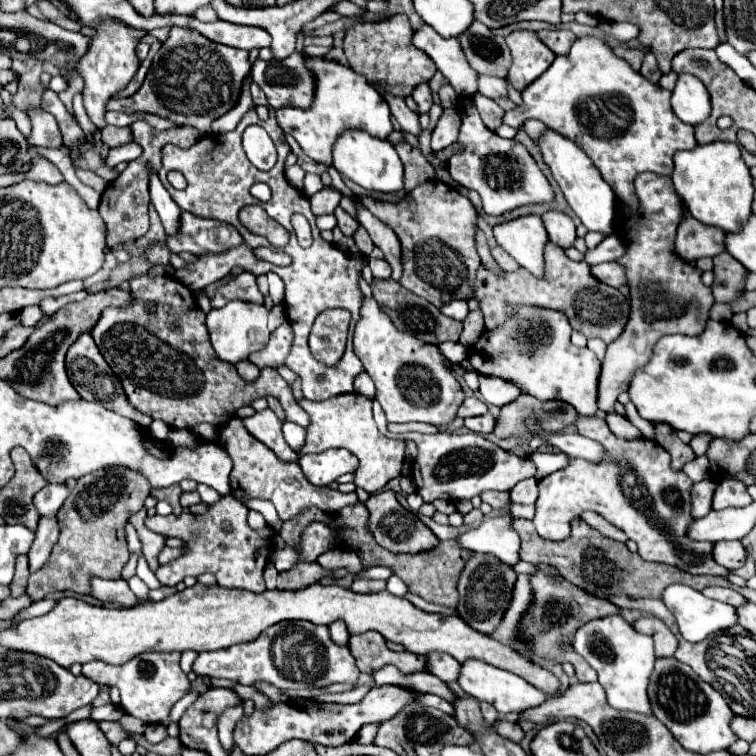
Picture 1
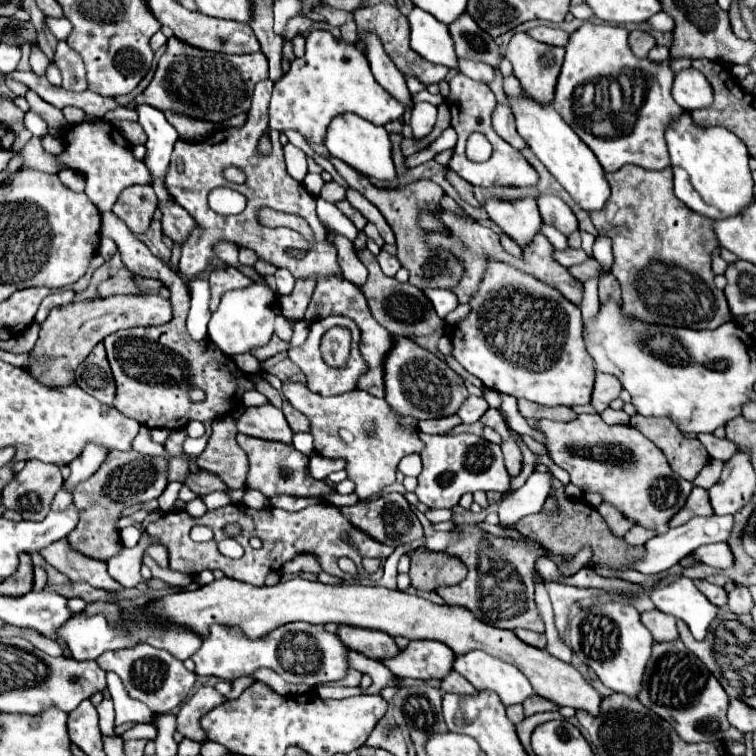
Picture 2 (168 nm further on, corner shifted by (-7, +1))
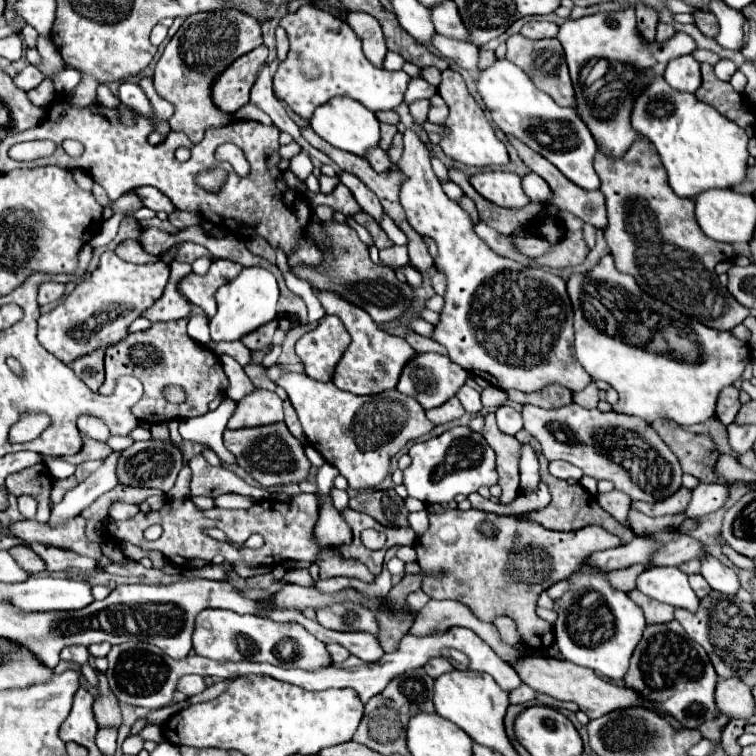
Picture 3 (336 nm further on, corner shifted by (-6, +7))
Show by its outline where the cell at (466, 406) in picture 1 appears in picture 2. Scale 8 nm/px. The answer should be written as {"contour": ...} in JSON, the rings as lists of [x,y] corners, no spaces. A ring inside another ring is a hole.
{"contour":[[[469,395],[465,399],[465,403],[461,405],[461,409],[457,411],[457,415],[461,417],[463,423],[475,423],[487,409],[489,409],[489,405],[487,405],[487,401],[483,397]]]}

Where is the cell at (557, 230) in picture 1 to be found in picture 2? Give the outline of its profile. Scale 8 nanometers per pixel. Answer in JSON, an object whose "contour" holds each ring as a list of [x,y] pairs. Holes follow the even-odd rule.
{"contour":[[[543,195],[537,199],[543,223],[555,227],[557,231],[561,231],[563,235],[571,235],[579,229],[577,217],[573,215],[573,211],[567,207],[567,203],[559,197],[553,195]]]}

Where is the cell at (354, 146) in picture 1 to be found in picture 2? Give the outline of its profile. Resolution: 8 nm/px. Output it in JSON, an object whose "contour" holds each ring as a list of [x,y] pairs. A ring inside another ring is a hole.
{"contour":[[[353,113],[337,115],[327,129],[325,147],[333,157],[341,159],[343,163],[347,163],[349,167],[353,167],[365,177],[371,177],[377,181],[393,181],[397,177],[393,155],[391,155],[389,133],[385,131],[385,127],[377,127],[359,115],[353,115]]]}

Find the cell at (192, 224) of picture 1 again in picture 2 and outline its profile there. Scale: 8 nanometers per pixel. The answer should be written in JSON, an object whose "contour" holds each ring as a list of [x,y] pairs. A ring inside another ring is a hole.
{"contour":[[[159,203],[163,211],[163,235],[169,237],[173,243],[183,245],[189,239],[189,233],[195,231],[195,219],[177,203]]]}

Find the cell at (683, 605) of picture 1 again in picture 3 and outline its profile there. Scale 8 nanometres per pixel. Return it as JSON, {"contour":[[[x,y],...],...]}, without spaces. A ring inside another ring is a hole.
{"contour":[[[648,567],[644,573],[638,575],[636,589],[656,601],[684,607],[688,611],[696,611],[700,603],[688,583],[688,575],[682,573],[678,567]]]}

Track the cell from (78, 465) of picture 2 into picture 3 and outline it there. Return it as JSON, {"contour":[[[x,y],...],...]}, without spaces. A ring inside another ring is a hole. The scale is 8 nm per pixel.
{"contour":[[[80,415],[78,417],[78,429],[98,441],[106,441],[110,437],[110,431],[106,427],[106,423],[102,423],[102,419],[94,417],[94,415]]]}

